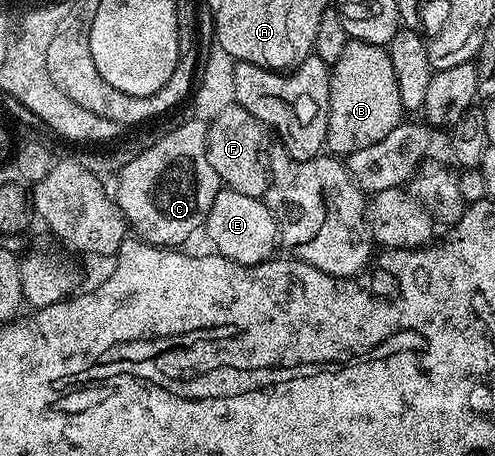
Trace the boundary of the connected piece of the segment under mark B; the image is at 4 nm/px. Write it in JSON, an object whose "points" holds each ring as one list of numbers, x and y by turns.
{"points":[[349,39,346,50,342,50,342,58,330,68,327,151,337,158,347,158,354,150,366,150,366,146,382,142,405,116,402,98,398,98,394,62,390,62,387,47]]}

